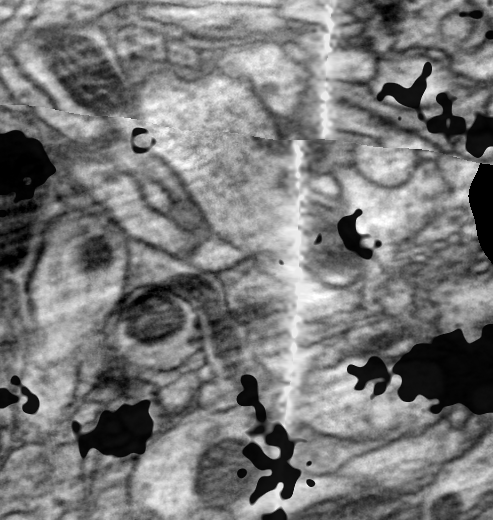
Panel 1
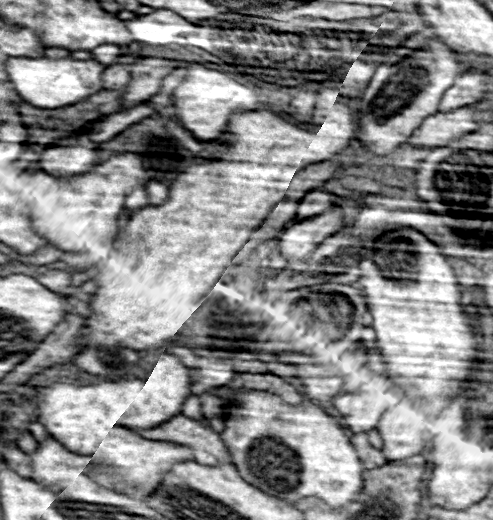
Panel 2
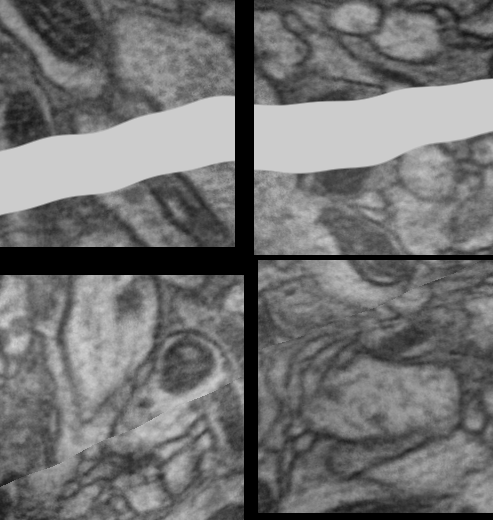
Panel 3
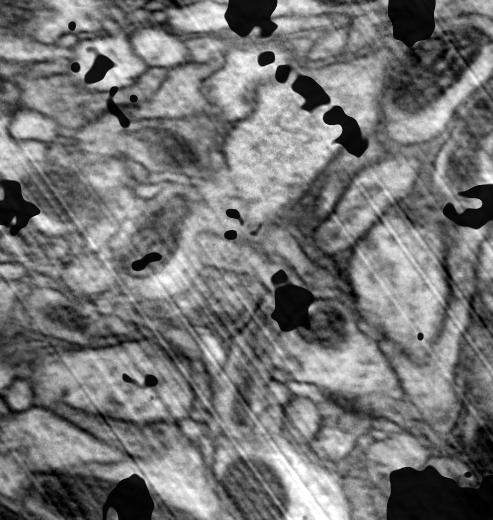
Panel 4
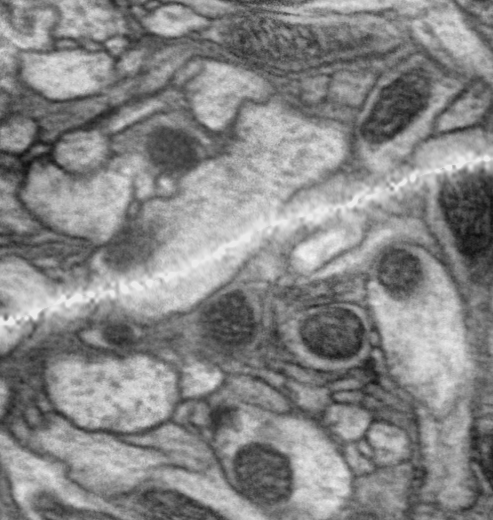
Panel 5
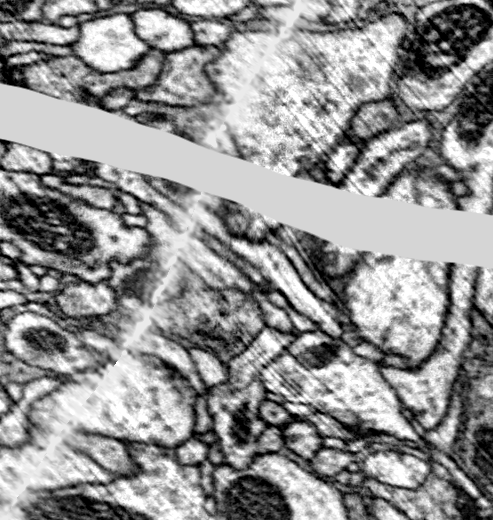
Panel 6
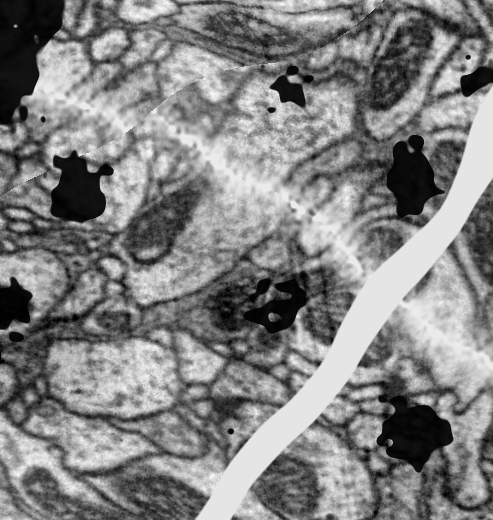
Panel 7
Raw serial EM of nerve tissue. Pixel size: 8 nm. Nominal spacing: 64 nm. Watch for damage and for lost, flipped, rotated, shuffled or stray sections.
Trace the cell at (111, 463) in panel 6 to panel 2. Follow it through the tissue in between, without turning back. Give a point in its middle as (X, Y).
(208, 450)

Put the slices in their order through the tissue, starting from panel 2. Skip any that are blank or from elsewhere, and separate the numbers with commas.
2, 5, 7, 1, 3, 4, 6

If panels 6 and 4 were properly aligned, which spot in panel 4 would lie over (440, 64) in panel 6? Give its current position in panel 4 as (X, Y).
(433, 86)

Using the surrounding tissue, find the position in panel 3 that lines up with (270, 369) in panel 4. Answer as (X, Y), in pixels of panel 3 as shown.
(210, 419)

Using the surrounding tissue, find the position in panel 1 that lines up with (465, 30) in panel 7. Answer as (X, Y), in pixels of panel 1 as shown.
(19, 57)

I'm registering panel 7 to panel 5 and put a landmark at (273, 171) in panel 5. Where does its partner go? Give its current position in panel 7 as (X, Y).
(277, 148)

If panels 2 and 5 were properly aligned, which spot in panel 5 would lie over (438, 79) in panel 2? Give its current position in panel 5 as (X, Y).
(430, 102)

